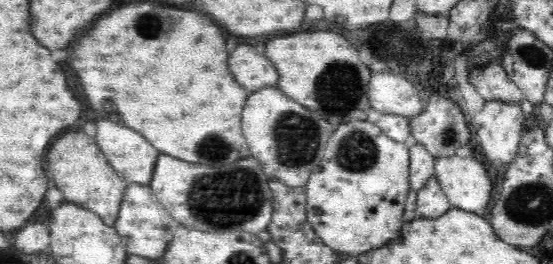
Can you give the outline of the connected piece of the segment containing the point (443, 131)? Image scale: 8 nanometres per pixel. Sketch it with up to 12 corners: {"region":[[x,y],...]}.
{"region":[[433,93],[411,117],[416,143],[434,159],[472,137],[459,105]]}

